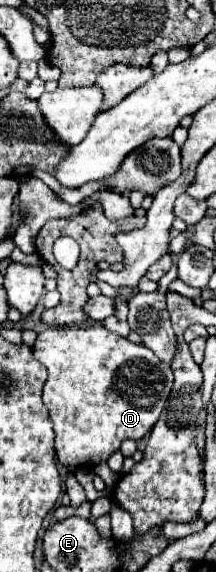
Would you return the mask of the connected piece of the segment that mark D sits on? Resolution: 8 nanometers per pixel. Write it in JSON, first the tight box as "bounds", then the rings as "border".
{"bounds":[33,323,173,467],"border":[[[101,323],[91,327],[49,327],[37,335],[33,345],[35,359],[47,369],[43,387],[43,403],[49,409],[55,425],[57,459],[67,465],[93,467],[107,461],[125,439],[143,439],[157,423],[173,385],[173,371],[157,359],[145,345],[135,345],[129,339],[105,329]]]}

